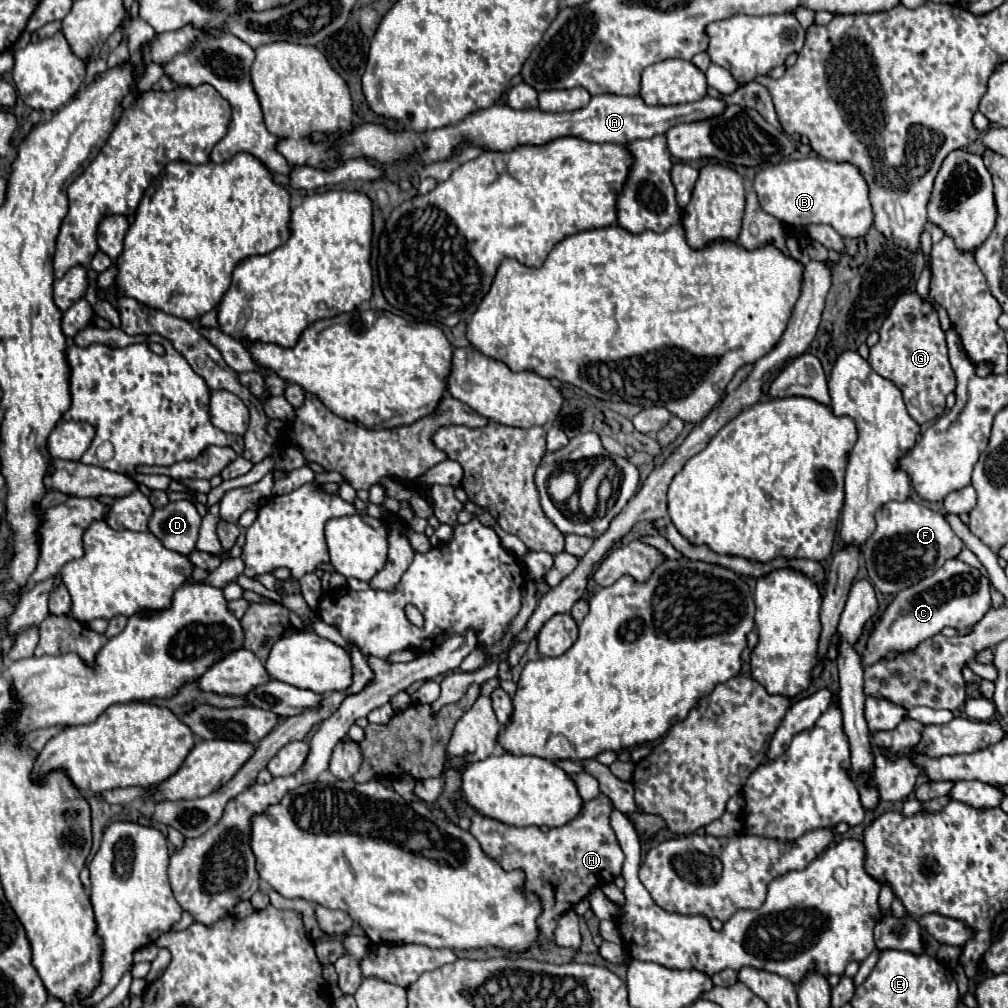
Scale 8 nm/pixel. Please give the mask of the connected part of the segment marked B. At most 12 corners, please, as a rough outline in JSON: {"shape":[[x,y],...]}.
{"shape":[[822,157],[760,171],[760,207],[792,227],[864,237],[868,183]]}

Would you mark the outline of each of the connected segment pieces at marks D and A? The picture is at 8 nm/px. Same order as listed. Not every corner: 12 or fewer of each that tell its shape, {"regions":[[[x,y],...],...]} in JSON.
{"regions":[[[190,501],[154,509],[150,531],[188,555],[202,517]],[[594,95],[574,113],[508,105],[422,133],[424,163],[464,139],[506,151],[574,135],[630,143],[714,117],[724,101],[650,107]]]}

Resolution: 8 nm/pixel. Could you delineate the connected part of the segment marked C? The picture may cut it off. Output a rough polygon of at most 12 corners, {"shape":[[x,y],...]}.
{"shape":[[960,559],[900,591],[862,667],[990,609],[988,579]]}

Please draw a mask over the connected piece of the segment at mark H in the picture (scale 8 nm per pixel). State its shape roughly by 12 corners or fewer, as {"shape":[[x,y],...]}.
{"shape":[[598,795],[578,819],[510,827],[480,813],[470,833],[542,907],[538,943],[600,881],[622,873]]}

